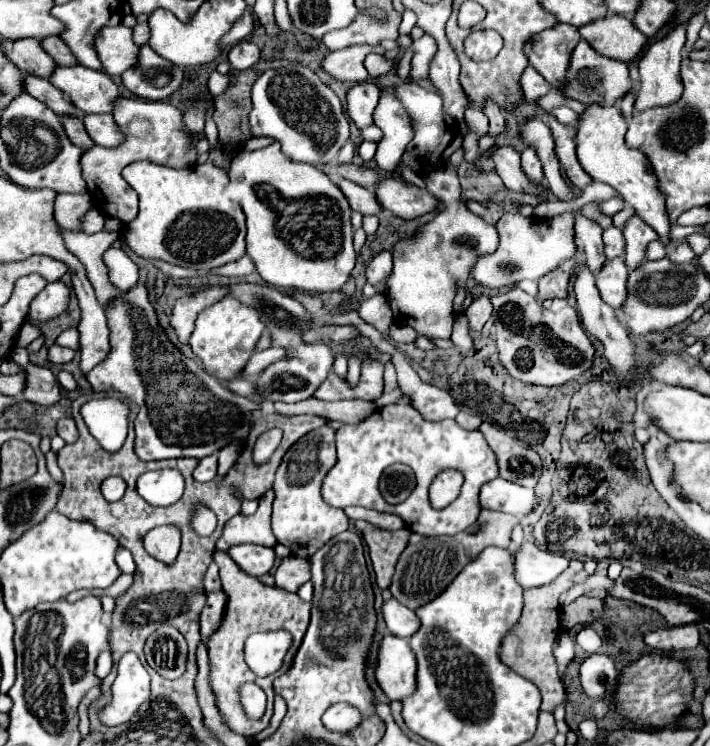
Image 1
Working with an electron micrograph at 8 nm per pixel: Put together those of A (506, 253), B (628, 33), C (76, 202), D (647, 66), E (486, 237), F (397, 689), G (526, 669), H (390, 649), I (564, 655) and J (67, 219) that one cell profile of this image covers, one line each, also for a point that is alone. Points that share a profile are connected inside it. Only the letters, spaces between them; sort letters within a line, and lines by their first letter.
A
B
C J
D
E
F H
G
I

